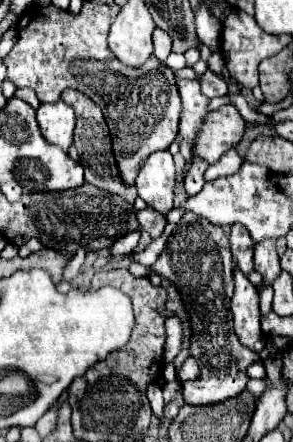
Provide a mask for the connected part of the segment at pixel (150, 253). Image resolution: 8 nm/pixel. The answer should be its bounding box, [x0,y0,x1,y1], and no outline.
[132,224,174,267]

